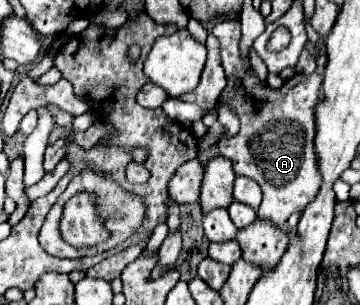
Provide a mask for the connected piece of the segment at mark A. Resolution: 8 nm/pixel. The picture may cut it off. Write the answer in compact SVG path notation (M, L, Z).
M221 20L215 24L213 34L221 44L221 62L227 74L227 86L221 92L221 100L235 108L241 120L241 130L233 138L225 138L217 144L219 152L231 160L235 174L253 178L261 186L263 202L257 214L261 220L269 220L281 228L289 214L295 210L305 210L321 186L321 174L317 174L317 154L313 144L317 130L313 106L321 98L323 76L319 72L309 76L300 73L285 82L281 90L273 90L255 78L249 62L239 58L241 24L237 20Z

